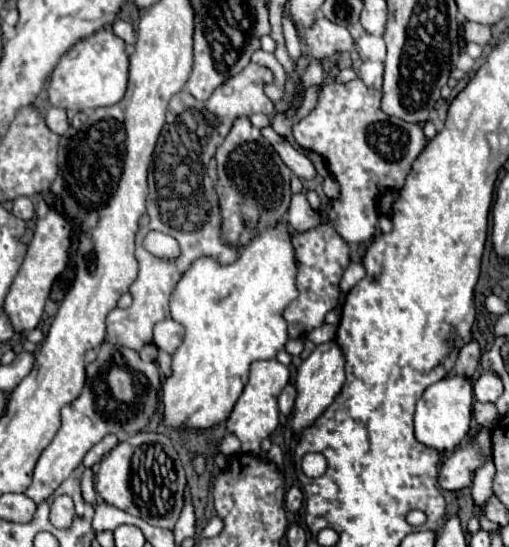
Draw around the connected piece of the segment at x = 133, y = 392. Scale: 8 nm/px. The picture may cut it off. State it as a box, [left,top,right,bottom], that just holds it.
[25,341,161,503]

